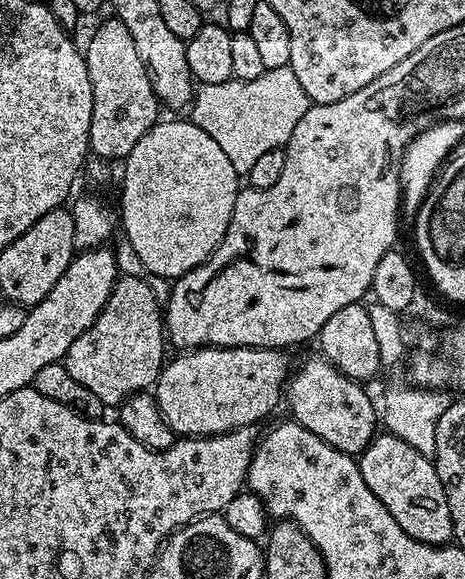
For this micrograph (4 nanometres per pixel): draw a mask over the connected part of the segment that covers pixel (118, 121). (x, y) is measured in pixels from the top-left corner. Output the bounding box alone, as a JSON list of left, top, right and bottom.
[83,19,159,162]

